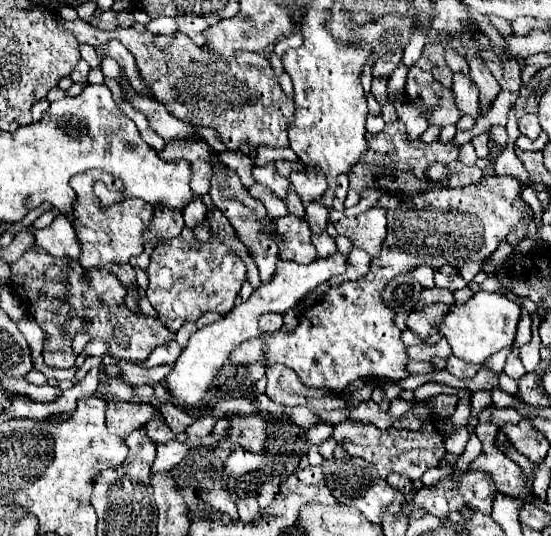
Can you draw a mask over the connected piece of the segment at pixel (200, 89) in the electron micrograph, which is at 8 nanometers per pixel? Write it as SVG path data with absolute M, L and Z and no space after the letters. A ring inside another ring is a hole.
M80 18L74 22L62 20L62 28L70 30L80 44L97 47L118 38L134 54L144 82L152 88L158 102L162 102L172 116L192 124L192 126L210 126L218 130L222 142L228 150L238 150L240 146L270 146L286 148L288 146L288 128L294 118L294 104L288 98L268 62L268 58L252 52L240 52L236 60L220 60L220 64L208 64L204 48L198 48L182 32L174 34L174 40L164 50L156 48L152 32L138 32L132 28L118 28L103 31L92 28Z

